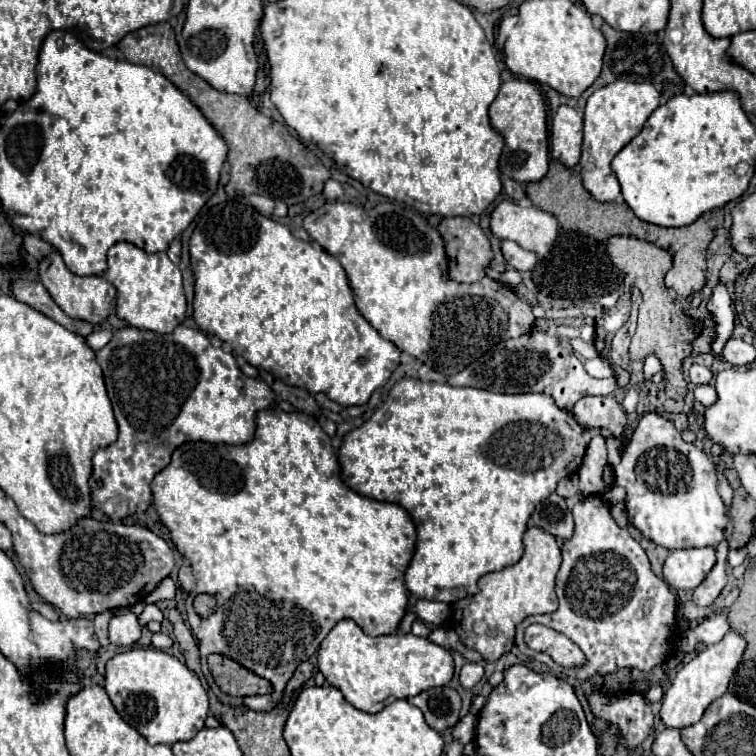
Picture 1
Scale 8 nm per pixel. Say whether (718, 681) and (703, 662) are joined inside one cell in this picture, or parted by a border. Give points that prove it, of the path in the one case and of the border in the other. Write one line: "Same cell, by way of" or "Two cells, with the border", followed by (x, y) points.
Same cell, by way of (704, 678)

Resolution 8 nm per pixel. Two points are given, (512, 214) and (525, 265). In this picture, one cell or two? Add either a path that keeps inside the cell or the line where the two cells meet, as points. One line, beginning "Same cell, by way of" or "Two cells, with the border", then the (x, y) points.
Two cells, with the border (501, 240), (514, 241), (514, 243), (518, 243), (518, 245), (520, 245), (522, 249), (532, 251), (532, 253), (537, 254), (537, 256), (539, 257)

